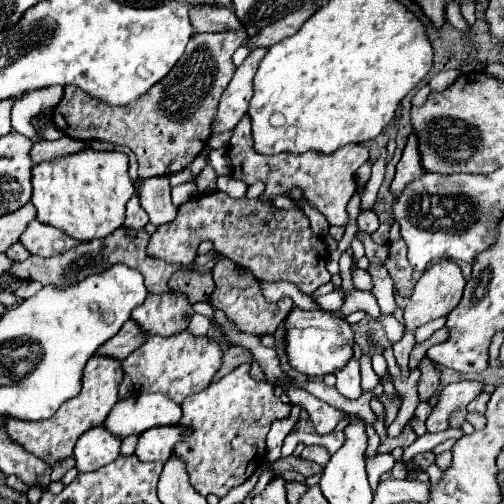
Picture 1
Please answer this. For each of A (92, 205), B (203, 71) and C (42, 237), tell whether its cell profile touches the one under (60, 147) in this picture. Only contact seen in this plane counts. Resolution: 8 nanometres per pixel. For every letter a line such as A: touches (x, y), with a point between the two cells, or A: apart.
A: touches (59, 155)
B: touches (72, 138)
C: apart

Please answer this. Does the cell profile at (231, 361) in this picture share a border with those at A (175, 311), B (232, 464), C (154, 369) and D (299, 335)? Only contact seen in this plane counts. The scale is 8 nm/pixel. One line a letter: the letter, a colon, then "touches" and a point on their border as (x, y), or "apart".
A: apart
B: touches (233, 369)
C: touches (219, 367)
D: apart

